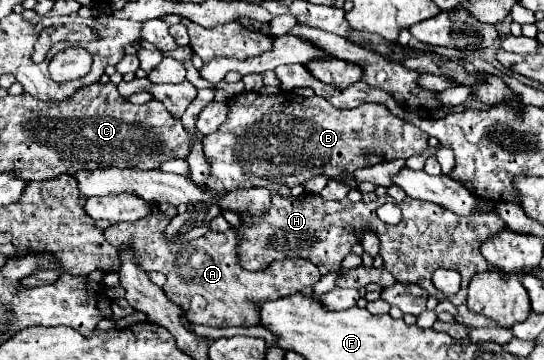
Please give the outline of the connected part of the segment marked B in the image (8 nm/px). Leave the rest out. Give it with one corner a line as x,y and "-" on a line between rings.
241,92
229,98
229,106
231,114
227,122
215,134
203,138
203,152
211,164
207,186
213,190
235,190
235,186
267,186
271,192
277,192
281,186
293,188
319,174
325,174
329,180
335,178
351,190
359,190
359,182
353,178
355,170
391,162
395,158
405,160
413,154
423,154
429,148
427,134
423,134
423,130
395,116
385,104
379,102
367,102
351,110
341,110
331,106
321,96
303,98
295,92
261,96
257,92

